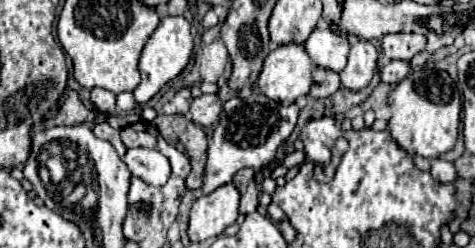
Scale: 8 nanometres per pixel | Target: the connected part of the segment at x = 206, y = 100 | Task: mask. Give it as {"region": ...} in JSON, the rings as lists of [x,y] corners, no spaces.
{"region":[[[200,95],[190,105],[190,119],[202,127],[216,125],[220,113],[222,113],[222,101],[218,95]]]}

